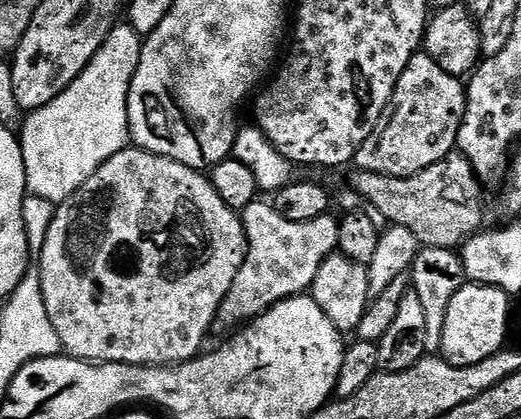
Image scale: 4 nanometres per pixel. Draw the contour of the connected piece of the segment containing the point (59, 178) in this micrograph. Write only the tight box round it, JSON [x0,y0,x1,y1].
[18,22,142,205]

